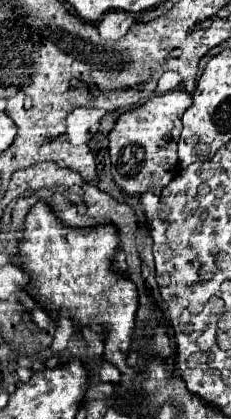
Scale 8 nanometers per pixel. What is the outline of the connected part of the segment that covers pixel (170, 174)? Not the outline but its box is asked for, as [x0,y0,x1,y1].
[109,90,191,196]

